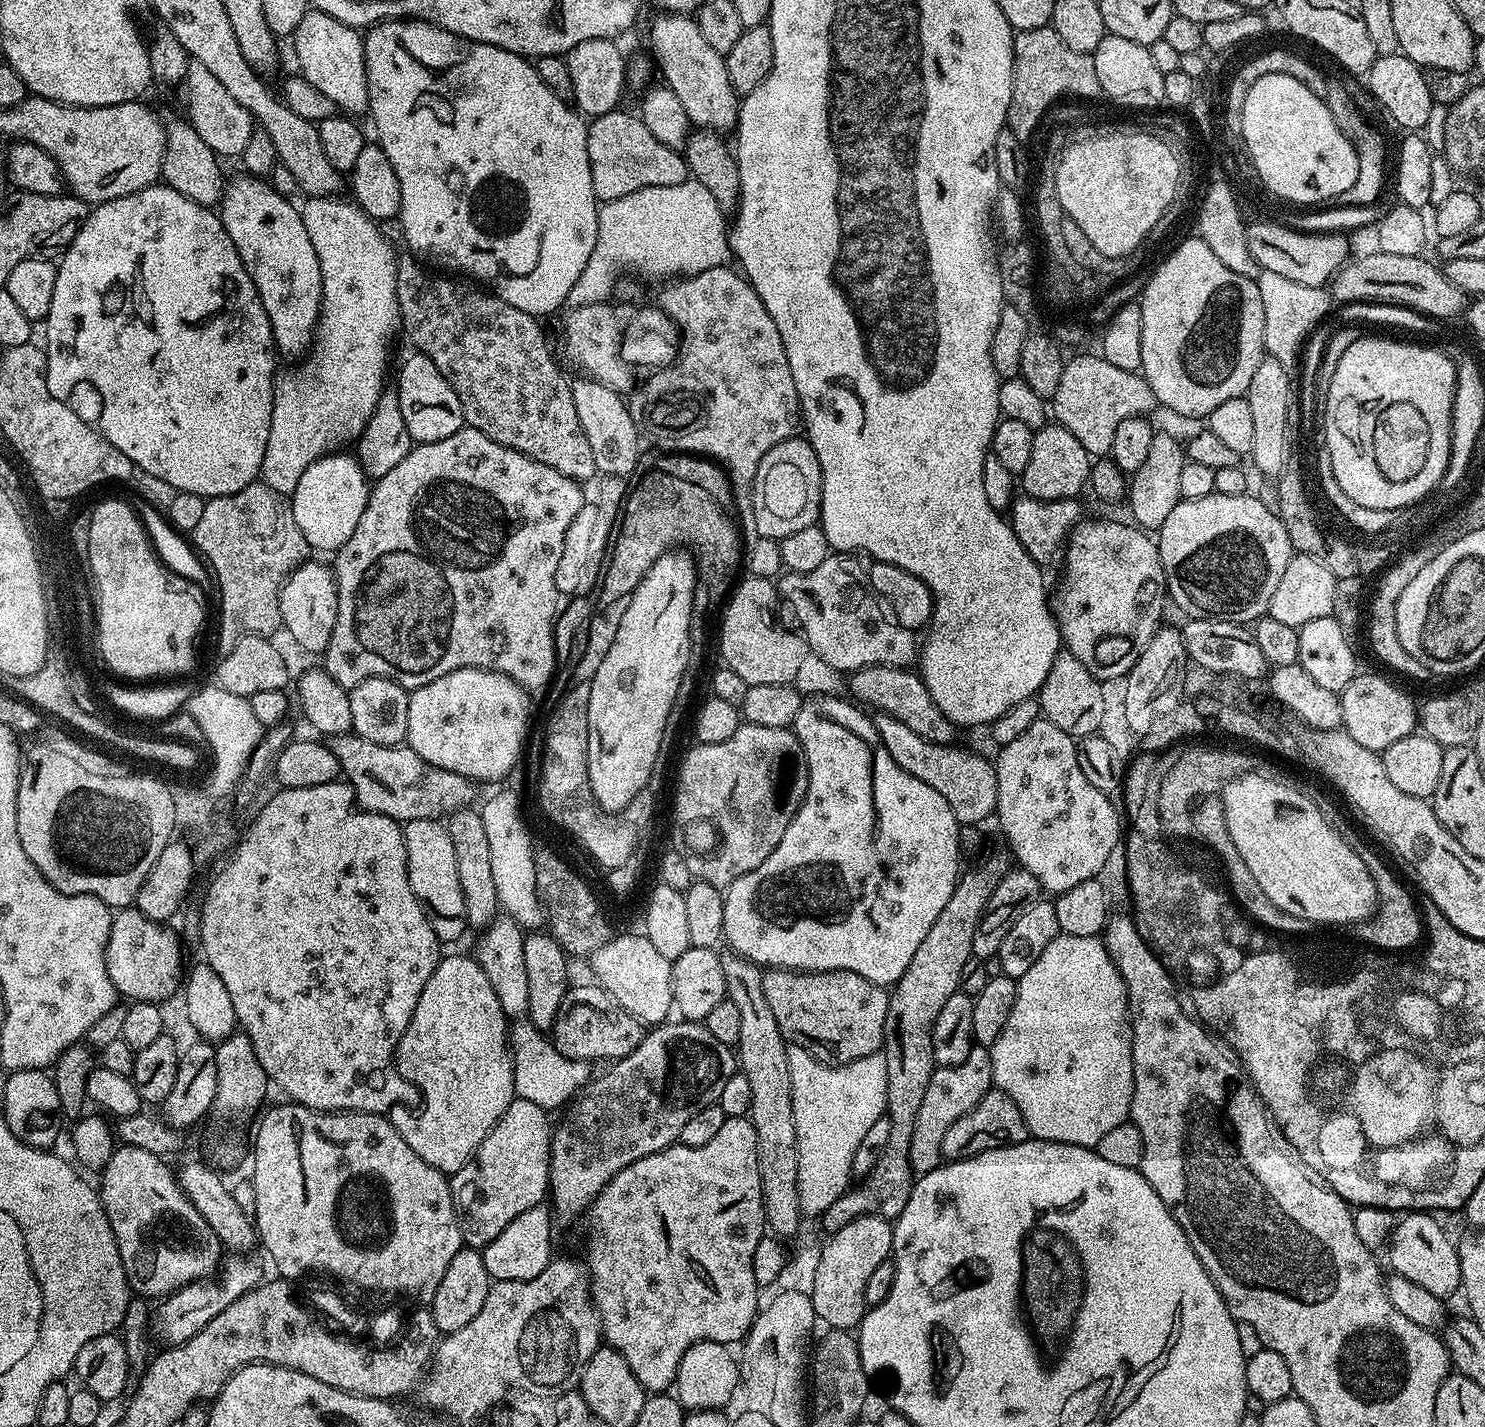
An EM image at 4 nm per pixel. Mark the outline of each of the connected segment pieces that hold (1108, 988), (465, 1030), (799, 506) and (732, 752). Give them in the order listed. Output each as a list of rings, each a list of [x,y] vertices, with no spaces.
[[[1063,934],[1054,938],[1038,962],[1026,970],[1026,974],[1016,985],[1016,1001],[1014,1010],[1010,1010],[1010,1018],[998,1034],[998,1038],[990,1045],[992,1053],[992,1082],[999,1091],[1007,1094],[1022,1110],[1022,1118],[1026,1122],[1029,1133],[1037,1140],[1049,1140],[1050,1142],[1062,1142],[1073,1144],[1083,1148],[1095,1149],[1101,1138],[1105,1137],[1114,1126],[1125,1123],[1129,1119],[1132,1110],[1132,1091],[1134,1090],[1134,1066],[1132,1065],[1132,1026],[1128,1019],[1128,991],[1110,958],[1110,954],[1104,949],[1104,941],[1100,936],[1065,936]]]
[[[445,955],[441,959],[440,965],[434,970],[434,974],[430,974],[430,982],[426,982],[426,986],[422,986],[418,1006],[414,1006],[414,1018],[410,1018],[410,1026],[406,1026],[406,1034],[402,1034],[402,1038],[396,1047],[394,1067],[402,1078],[409,1080],[420,1091],[422,1101],[418,1110],[413,1110],[408,1106],[397,1106],[391,1108],[386,1114],[386,1118],[394,1126],[394,1130],[398,1130],[402,1142],[406,1142],[406,1146],[410,1146],[410,1150],[414,1150],[414,1154],[418,1154],[418,1158],[422,1158],[422,1162],[434,1166],[442,1173],[455,1174],[458,1170],[465,1168],[469,1160],[476,1155],[478,1146],[486,1138],[486,1134],[490,1134],[490,1130],[494,1130],[494,1126],[502,1118],[502,1114],[506,1114],[510,1102],[517,1099],[516,1087],[514,1086],[512,1049],[510,1047],[510,1020],[509,1017],[505,1016],[502,1006],[498,1006],[498,994],[494,994],[494,989],[491,988],[486,974],[482,974],[482,966],[478,966],[478,962],[471,955]]]
[[[799,435],[778,442],[778,446],[771,448],[762,458],[750,485],[755,535],[779,542],[786,538],[786,534],[794,534],[805,526],[817,523],[820,519],[823,481],[811,442]]]
[[[744,722],[741,723],[738,730],[734,730],[734,734],[730,734],[730,738],[726,738],[726,742],[697,743],[695,747],[685,754],[684,761],[680,764],[680,773],[676,776],[676,805],[672,808],[672,824],[676,827],[674,848],[682,854],[682,858],[686,860],[686,865],[692,871],[695,879],[710,882],[716,888],[724,890],[738,878],[742,878],[742,874],[750,874],[750,870],[762,866],[762,862],[766,862],[766,858],[770,858],[770,854],[774,854],[774,846],[778,846],[778,842],[782,842],[782,834],[786,834],[786,826],[790,826],[790,822],[806,794],[808,767],[802,746],[792,728],[754,726]]]

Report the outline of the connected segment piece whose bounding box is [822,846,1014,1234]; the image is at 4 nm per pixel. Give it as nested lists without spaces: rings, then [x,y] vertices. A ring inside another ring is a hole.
[[[1001,846],[982,853],[973,868],[965,867],[961,871],[954,886],[954,894],[950,894],[950,902],[942,906],[942,914],[934,918],[930,934],[922,938],[922,946],[918,946],[914,958],[910,958],[906,974],[902,974],[902,978],[891,989],[882,1049],[886,1058],[886,1119],[890,1122],[890,1139],[874,1168],[857,1183],[860,1185],[857,1188],[856,1185],[849,1187],[824,1211],[822,1228],[825,1233],[842,1230],[846,1222],[854,1222],[854,1218],[859,1216],[880,1216],[892,1222],[902,1214],[902,1210],[906,1210],[914,1183],[912,1163],[908,1157],[910,1138],[914,1134],[914,1118],[918,1116],[918,1106],[922,1104],[922,1094],[926,1094],[932,1070],[937,1067],[932,1049],[932,1027],[942,1006],[946,1006],[946,998],[960,991],[962,966],[973,959],[974,926],[978,926],[978,918],[982,918],[986,902],[990,902],[990,894],[994,894],[998,882],[1002,882],[1013,864],[1011,851]]]

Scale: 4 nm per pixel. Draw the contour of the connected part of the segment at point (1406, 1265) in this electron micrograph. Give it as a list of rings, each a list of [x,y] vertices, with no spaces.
[[[1413,1212],[1399,1217],[1386,1253],[1392,1259],[1391,1271],[1402,1278],[1410,1278],[1417,1286],[1423,1286],[1430,1294],[1449,1298],[1461,1291],[1460,1263],[1454,1240],[1444,1233],[1435,1215],[1427,1212]]]

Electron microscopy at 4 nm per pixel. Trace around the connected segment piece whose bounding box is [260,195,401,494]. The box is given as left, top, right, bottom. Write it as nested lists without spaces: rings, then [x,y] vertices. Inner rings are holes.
[[[313,196],[305,199],[300,217],[314,242],[318,266],[322,270],[322,298],[320,323],[316,326],[310,355],[301,368],[281,375],[275,381],[272,393],[270,438],[262,458],[262,483],[279,492],[290,494],[298,486],[298,478],[321,456],[333,451],[335,444],[359,437],[370,414],[378,406],[378,398],[385,390],[388,376],[388,351],[392,348],[392,335],[401,327],[400,307],[396,293],[397,253],[392,253],[386,237],[380,233],[381,225],[364,213],[351,199],[335,196]]]

